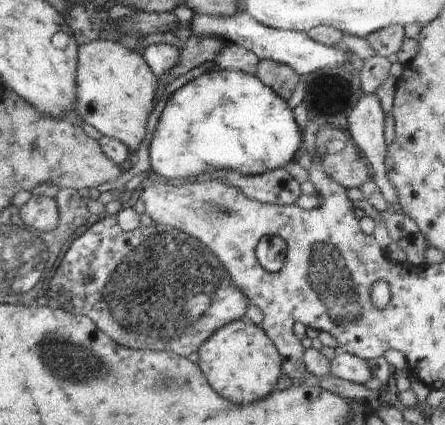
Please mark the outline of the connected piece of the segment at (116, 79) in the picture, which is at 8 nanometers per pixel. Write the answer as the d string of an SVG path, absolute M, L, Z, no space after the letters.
M95 40L78 48L78 104L76 113L83 122L93 125L103 136L121 141L131 151L137 151L147 133L147 121L154 111L159 80L141 54L128 50L123 44L109 40Z

